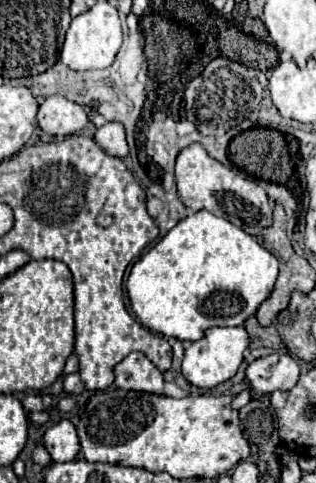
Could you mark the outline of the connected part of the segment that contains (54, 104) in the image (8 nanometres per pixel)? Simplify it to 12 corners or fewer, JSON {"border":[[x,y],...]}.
{"border":[[54,95],[40,103],[38,125],[56,139],[90,121],[84,107]]}

